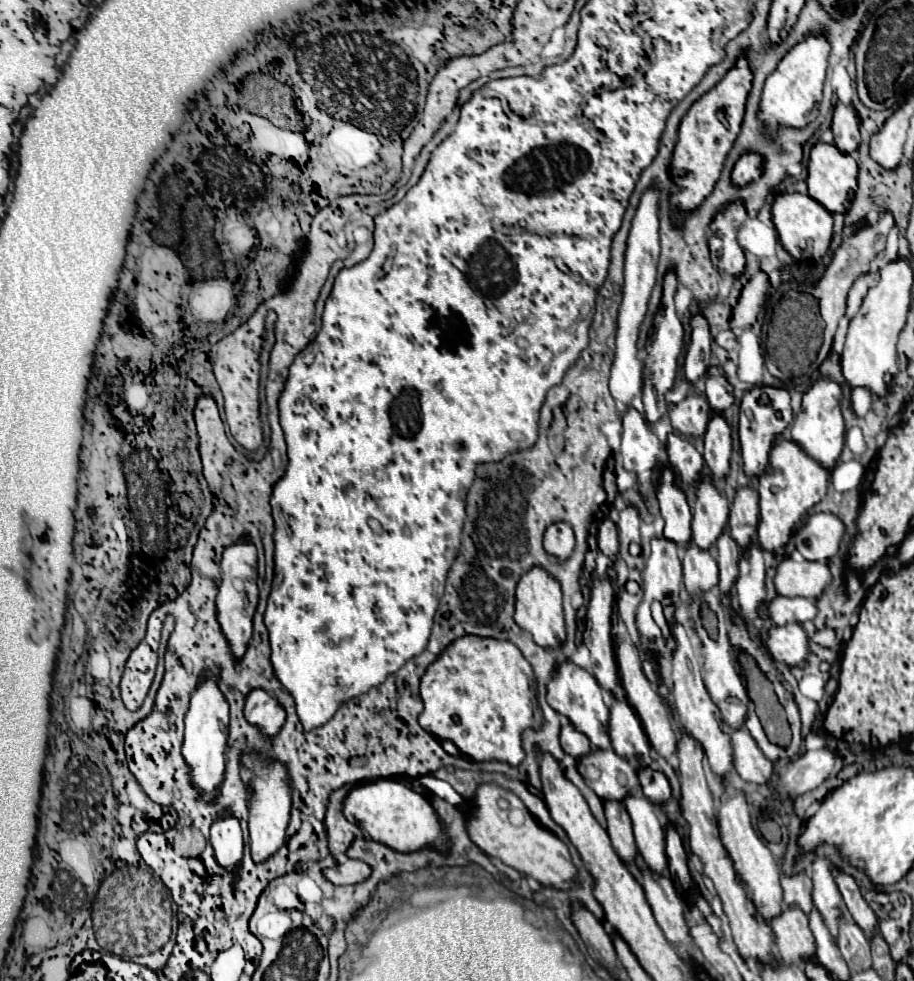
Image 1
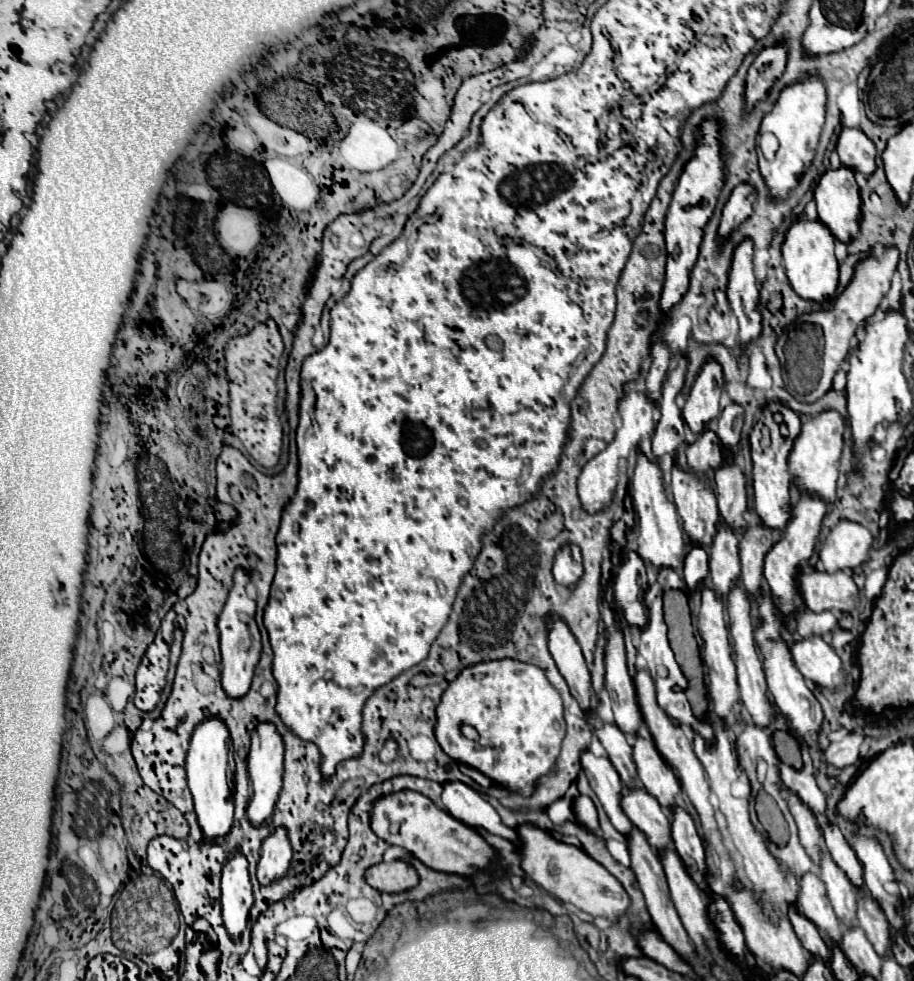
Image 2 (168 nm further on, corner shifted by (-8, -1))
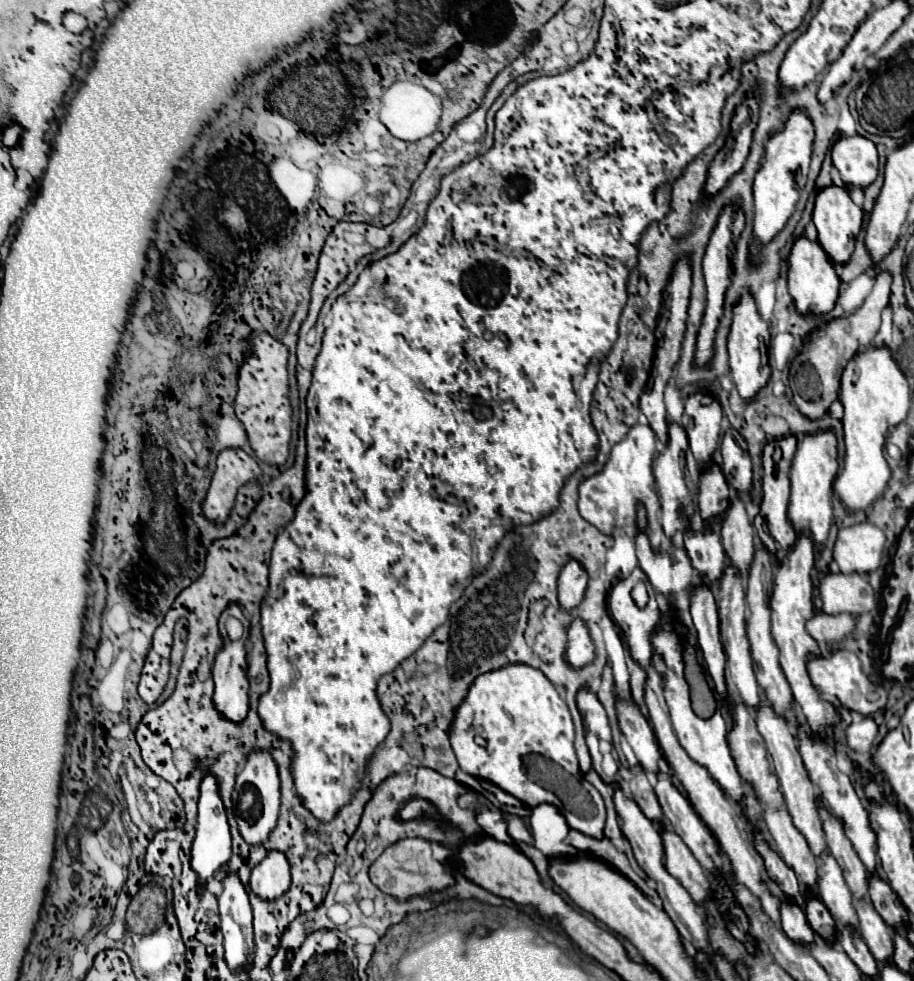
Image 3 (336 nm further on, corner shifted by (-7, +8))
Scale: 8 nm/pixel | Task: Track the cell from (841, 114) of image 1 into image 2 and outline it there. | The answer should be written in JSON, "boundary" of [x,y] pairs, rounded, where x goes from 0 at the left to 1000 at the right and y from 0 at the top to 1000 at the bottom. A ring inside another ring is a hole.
{"boundary":[[[922,128],[916,143],[916,157],[922,169],[933,171],[946,179],[957,175],[957,147],[940,130]]]}

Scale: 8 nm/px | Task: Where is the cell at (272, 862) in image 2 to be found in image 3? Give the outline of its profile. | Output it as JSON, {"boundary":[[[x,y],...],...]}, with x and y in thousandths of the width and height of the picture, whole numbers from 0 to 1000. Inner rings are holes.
{"boundary":[[[306,867],[293,870],[284,882],[276,886],[274,906],[289,918],[306,916],[317,904],[317,882]]]}

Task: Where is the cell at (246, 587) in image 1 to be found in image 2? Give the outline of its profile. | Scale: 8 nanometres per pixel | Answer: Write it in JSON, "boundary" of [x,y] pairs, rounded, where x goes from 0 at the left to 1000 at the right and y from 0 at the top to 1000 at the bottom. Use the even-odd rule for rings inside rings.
{"boundary":[[[259,579],[255,587],[255,599],[251,601],[251,610],[244,618],[244,624],[240,628],[240,646],[242,646],[242,695],[246,705],[253,712],[264,712],[270,707],[277,691],[277,683],[286,669],[286,646],[279,634],[279,612],[275,612],[268,603],[270,595],[275,593],[272,583],[268,579]]]}

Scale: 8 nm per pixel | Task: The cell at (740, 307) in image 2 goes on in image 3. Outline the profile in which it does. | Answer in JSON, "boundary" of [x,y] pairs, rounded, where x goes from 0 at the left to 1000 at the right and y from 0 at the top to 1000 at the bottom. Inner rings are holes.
{"boundary":[[[814,299],[803,315],[803,327],[796,341],[796,360],[799,360],[799,378],[801,388],[814,409],[823,409],[829,399],[842,386],[842,372],[840,372],[840,352],[842,352],[842,337],[840,329],[832,323],[827,309],[821,299]]]}

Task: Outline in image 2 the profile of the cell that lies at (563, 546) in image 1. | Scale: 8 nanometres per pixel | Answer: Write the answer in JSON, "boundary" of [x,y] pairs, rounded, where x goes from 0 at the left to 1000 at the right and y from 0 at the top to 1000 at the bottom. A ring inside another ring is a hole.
{"boundary":[[[618,555],[609,565],[607,565],[607,575],[605,575],[605,587],[612,595],[616,597],[627,597],[638,585],[636,577],[636,561],[629,555]]]}

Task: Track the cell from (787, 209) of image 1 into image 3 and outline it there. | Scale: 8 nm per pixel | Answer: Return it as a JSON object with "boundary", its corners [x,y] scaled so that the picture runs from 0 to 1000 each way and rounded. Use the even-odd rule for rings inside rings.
{"boundary":[[[882,242],[871,244],[862,262],[862,297],[869,305],[869,313],[875,321],[902,321],[912,315],[919,295],[919,284],[912,278],[910,268],[897,248],[888,248]]]}

